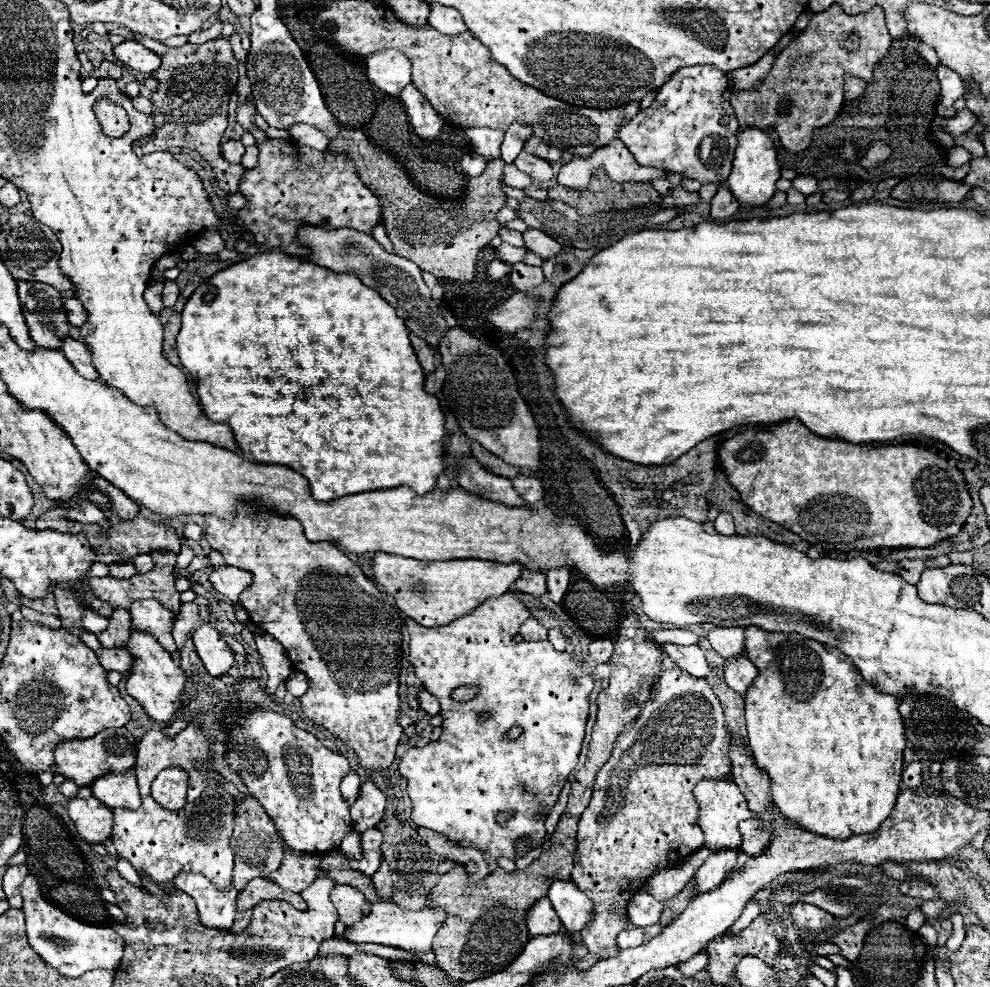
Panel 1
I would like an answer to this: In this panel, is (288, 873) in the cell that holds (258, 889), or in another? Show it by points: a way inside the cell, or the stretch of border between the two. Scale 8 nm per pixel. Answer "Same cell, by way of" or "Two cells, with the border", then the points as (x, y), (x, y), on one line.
Two cells, with the border (268, 878), (269, 880), (274, 881), (274, 883), (280, 885), (282, 889), (287, 889), (289, 892), (300, 893)

